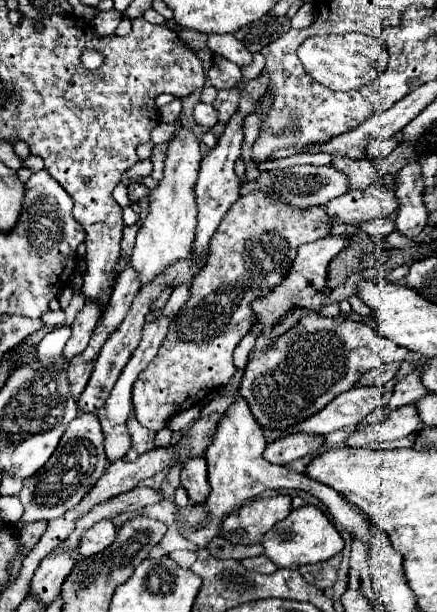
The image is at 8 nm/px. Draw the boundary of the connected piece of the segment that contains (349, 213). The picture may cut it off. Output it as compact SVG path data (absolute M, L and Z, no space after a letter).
M377 182L365 190L349 190L347 194L333 198L325 204L325 214L333 224L343 222L349 228L359 228L359 224L385 218L397 210L395 192L387 190L383 182Z

